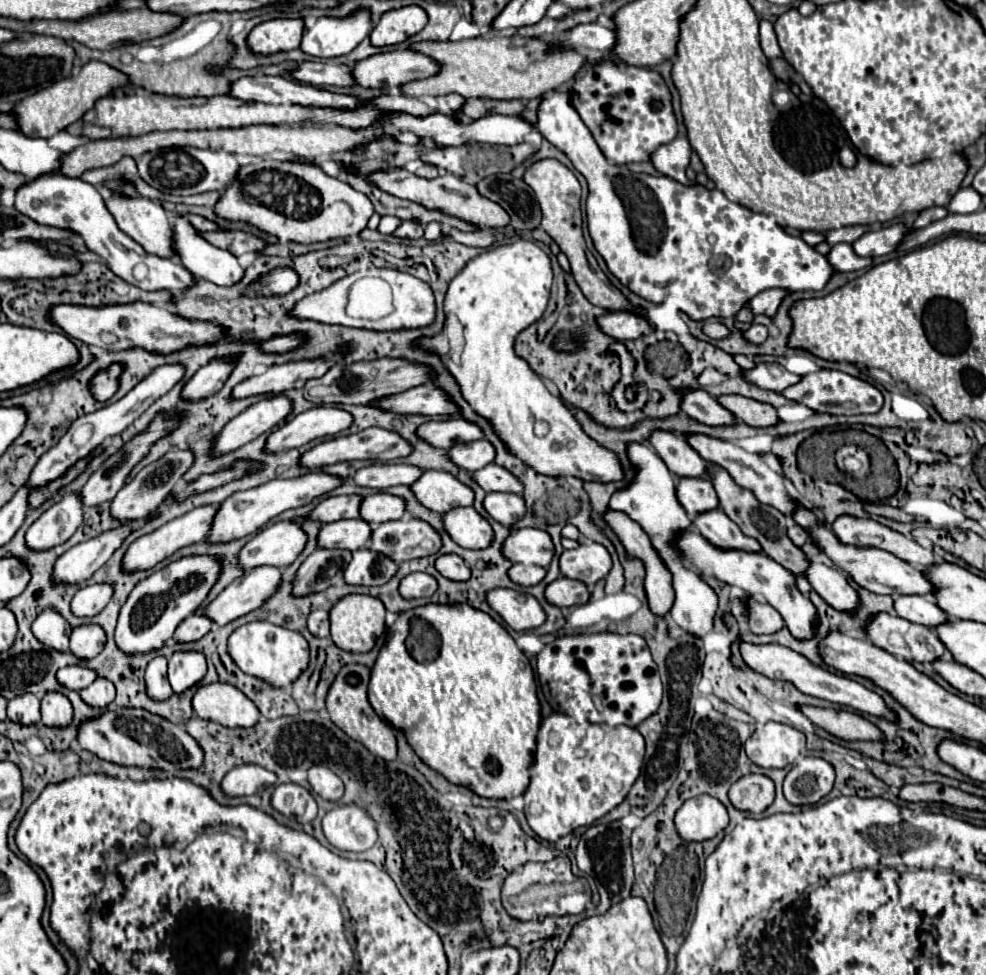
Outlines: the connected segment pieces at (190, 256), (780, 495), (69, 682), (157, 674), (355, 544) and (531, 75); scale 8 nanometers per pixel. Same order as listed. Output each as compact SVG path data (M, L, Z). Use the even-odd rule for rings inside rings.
M182 215L176 217L174 249L182 265L196 279L206 279L224 287L230 287L242 279L244 269L238 265L238 259L230 251L216 249L206 243Z
M692 433L692 435L686 435L686 441L690 443L690 447L706 461L712 461L712 463L718 463L718 467L730 471L730 475L734 475L734 481L736 483L742 483L742 487L750 487L750 491L754 491L754 495L758 495L758 501L760 503L766 503L766 505L772 505L776 507L778 511L782 511L784 515L790 515L790 507L794 507L794 497L790 497L788 489L784 487L784 481L780 479L778 473L774 473L758 455L752 455L752 453L746 453L744 449L736 447L732 441L726 441L726 439L714 439L714 437L708 437L708 435L702 435L702 433Z
M72 665L72 667L64 667L64 669L58 669L56 673L56 681L66 687L66 689L72 689L72 691L82 691L86 689L98 675L94 675L92 669L86 669L86 667L80 667L80 665Z
M156 657L148 663L146 669L146 693L154 701L166 701L172 697L172 687L166 677L166 659Z
M342 519L326 523L318 531L318 549L348 549L356 551L370 539L372 527L362 519Z
M484 35L466 41L426 41L410 43L410 51L428 55L440 67L434 77L418 79L400 85L408 97L458 93L462 97L490 97L490 99L534 99L548 91L566 87L580 71L584 57L576 51L548 53L548 45L534 37L500 37Z

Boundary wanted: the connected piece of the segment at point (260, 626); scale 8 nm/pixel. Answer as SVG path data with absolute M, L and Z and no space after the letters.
M254 621L238 627L228 639L228 653L244 673L258 677L270 683L272 687L280 687L280 689L292 685L302 675L302 671L308 667L310 661L308 643L300 633L284 627L276 627L266 621Z

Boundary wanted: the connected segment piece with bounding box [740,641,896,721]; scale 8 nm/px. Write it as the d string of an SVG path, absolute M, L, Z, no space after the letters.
M740 641L740 653L742 653L742 659L744 663L756 671L756 673L762 673L770 679L782 679L782 681L790 681L794 683L802 693L806 695L814 695L814 697L820 697L820 699L826 699L826 701L832 701L832 703L838 703L838 705L848 705L848 707L854 707L862 713L870 713L870 715L876 715L876 717L884 717L884 719L896 719L896 715L886 707L886 703L882 701L880 695L876 695L874 691L866 689L864 685L858 685L856 681L848 679L848 677L842 677L842 675L834 675L822 667L816 667L812 665L806 657L798 655L796 651L788 649L788 647L782 647L778 643L766 643L766 645L756 645L756 643L746 643L746 641Z

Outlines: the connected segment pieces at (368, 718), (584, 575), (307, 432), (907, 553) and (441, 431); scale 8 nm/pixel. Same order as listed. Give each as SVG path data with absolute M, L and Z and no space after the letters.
M346 665L336 675L336 681L332 683L328 697L326 697L326 709L334 721L336 727L340 727L346 735L350 735L354 741L362 743L372 755L378 755L380 759L394 761L396 759L396 737L392 725L384 723L374 709L368 703L368 681L370 681L370 669L364 665Z
M586 543L560 555L560 575L592 585L608 575L610 563L612 559L602 545Z
M314 407L296 415L292 421L280 423L276 431L272 431L266 439L264 453L280 453L286 449L302 447L312 439L320 439L326 435L336 435L348 429L352 423L352 415L336 409L336 407Z
M840 515L832 523L834 533L842 543L858 543L858 547L878 547L884 549L902 561L910 563L916 569L926 569L934 563L932 551L918 545L916 541L904 537L902 533L880 525L872 519L858 519L852 515Z
M460 417L452 419L452 421L428 421L422 423L416 429L416 435L426 441L430 447L442 447L448 449L454 443L462 443L462 441L476 441L482 437L482 431L478 425L468 423Z

